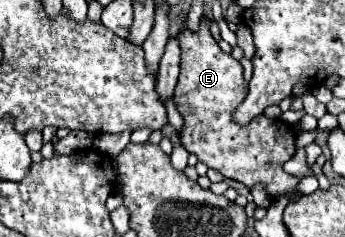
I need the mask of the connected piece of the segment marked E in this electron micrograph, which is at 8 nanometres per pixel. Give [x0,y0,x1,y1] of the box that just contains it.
[174,16,298,200]

